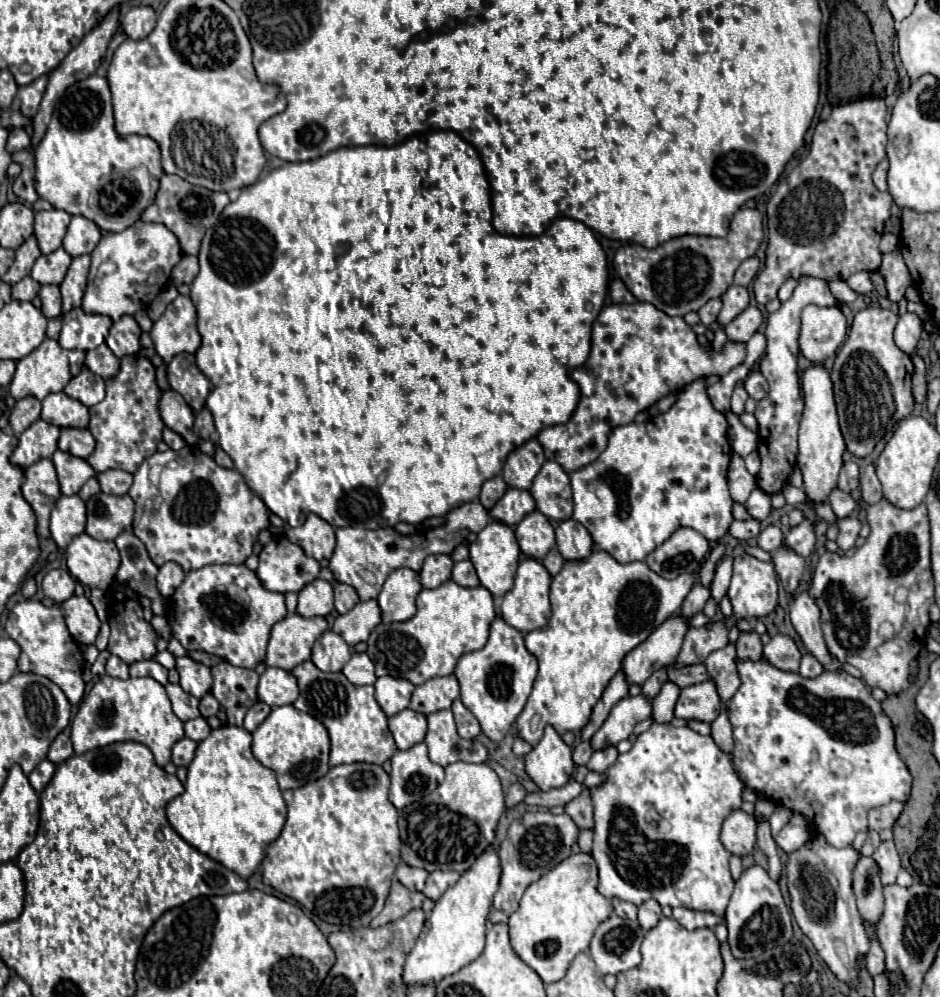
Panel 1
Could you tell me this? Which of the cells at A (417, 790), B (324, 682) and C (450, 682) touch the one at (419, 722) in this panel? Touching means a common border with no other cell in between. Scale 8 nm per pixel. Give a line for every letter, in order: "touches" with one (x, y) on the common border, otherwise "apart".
A: touches (411, 746)
B: touches (391, 734)
C: touches (416, 711)

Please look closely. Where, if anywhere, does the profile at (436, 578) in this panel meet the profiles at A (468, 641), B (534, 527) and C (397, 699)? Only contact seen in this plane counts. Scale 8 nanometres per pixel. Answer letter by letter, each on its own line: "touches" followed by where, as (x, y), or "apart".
A: touches (438, 586)
B: apart
C: apart

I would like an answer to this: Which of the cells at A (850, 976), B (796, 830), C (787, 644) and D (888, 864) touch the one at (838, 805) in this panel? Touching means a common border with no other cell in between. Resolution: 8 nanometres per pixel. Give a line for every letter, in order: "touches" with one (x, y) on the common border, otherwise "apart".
A: touches (830, 843)
B: touches (805, 818)
C: touches (777, 666)
D: apart

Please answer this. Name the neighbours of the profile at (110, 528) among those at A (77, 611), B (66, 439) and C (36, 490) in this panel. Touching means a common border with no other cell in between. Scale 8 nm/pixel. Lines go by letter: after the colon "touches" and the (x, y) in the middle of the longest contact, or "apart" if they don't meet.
A: apart
B: apart
C: apart

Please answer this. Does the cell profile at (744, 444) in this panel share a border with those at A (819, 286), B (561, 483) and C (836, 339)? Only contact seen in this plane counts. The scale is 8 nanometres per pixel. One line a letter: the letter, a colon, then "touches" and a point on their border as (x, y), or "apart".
A: touches (758, 442)
B: apart
C: apart

